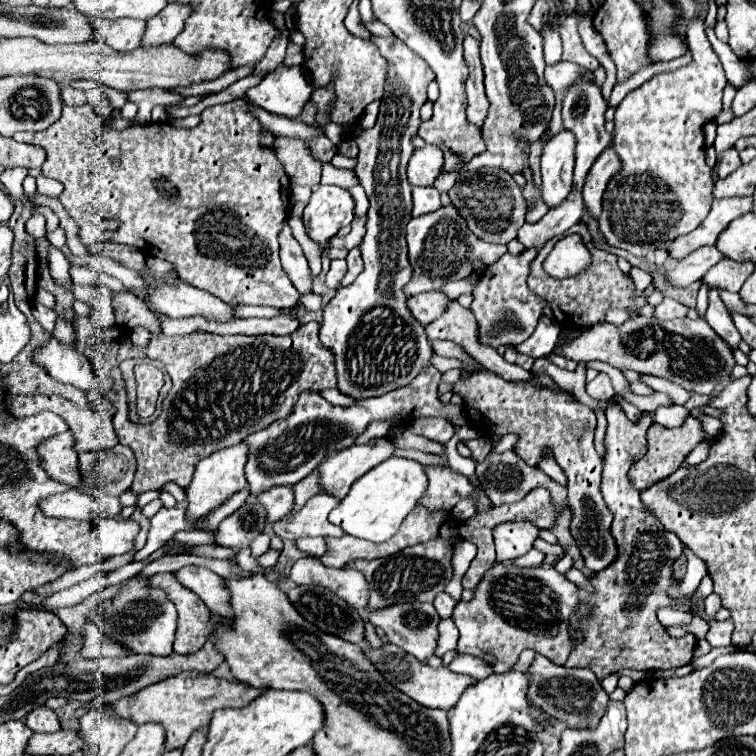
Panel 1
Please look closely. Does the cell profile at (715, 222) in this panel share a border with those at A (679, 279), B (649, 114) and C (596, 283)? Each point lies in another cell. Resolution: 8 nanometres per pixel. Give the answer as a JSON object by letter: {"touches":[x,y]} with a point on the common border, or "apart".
{"A":{"touches":[696,249]},"B":{"touches":[692,229]},"C":"apart"}

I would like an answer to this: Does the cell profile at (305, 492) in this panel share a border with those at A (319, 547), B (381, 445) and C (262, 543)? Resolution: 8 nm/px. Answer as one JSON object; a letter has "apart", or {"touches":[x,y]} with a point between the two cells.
{"A":"apart","B":{"touches":[318,479]},"C":"apart"}

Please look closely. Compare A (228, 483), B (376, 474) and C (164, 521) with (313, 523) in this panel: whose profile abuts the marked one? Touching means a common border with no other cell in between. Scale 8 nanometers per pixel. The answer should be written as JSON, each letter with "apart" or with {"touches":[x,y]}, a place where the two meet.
{"A":"apart","B":{"touches":[336,523]},"C":"apart"}

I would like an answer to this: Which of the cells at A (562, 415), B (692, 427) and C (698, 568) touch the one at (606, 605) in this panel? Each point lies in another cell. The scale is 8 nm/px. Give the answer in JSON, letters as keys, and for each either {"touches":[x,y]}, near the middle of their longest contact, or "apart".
{"A":{"touches":[610,520]},"B":{"touches":[637,460]},"C":{"touches":[676,596]}}

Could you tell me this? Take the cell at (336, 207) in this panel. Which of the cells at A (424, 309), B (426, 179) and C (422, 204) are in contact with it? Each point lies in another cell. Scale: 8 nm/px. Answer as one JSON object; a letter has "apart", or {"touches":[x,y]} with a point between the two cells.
{"A":"apart","B":"apart","C":"apart"}

